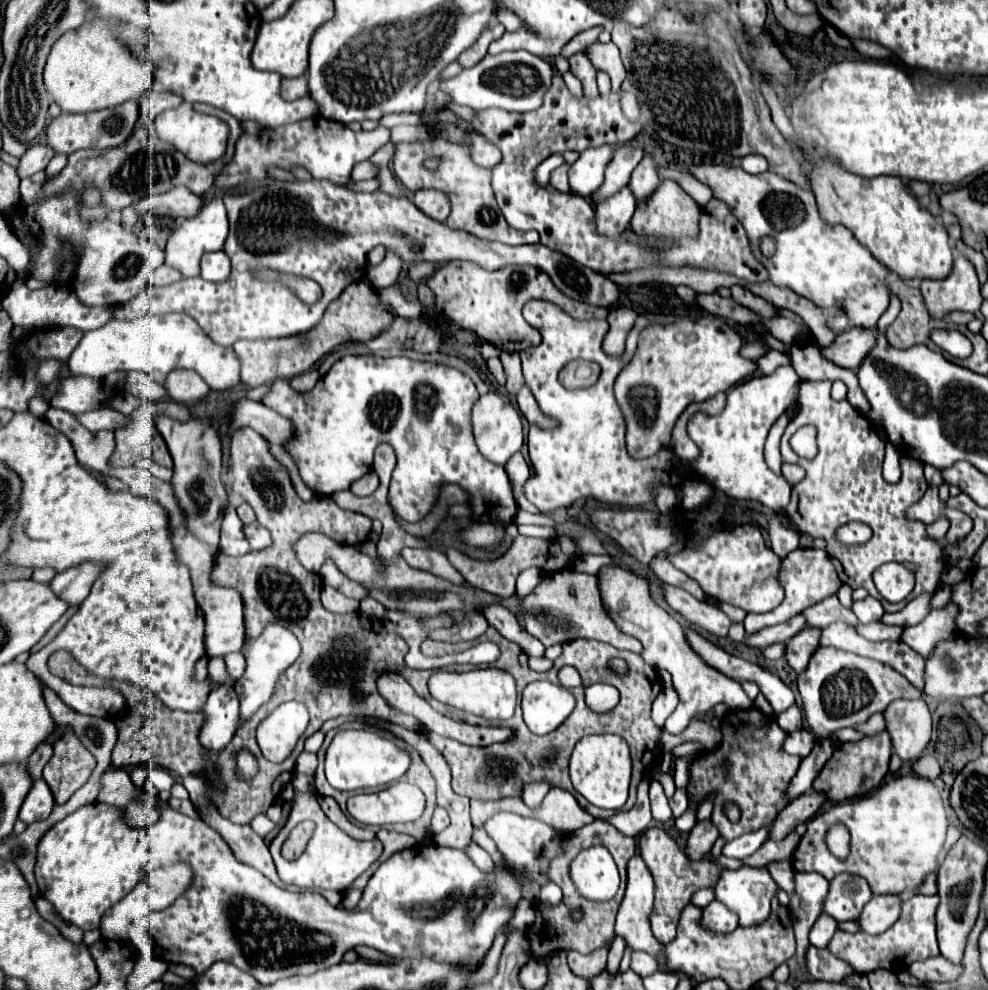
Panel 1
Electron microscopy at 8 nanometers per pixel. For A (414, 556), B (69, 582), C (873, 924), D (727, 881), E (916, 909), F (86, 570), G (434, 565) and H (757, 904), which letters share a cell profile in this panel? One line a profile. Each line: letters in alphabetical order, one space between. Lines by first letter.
A G
B F
C
D H
E

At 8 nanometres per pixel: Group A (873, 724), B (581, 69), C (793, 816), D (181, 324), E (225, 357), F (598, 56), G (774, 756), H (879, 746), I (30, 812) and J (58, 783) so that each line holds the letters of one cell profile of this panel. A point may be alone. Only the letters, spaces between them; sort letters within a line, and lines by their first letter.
A
B
C
D E
F
G
H
I
J

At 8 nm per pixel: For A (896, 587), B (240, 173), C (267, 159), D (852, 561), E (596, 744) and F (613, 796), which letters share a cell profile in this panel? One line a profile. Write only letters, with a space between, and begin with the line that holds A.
A
B C
D
E F

